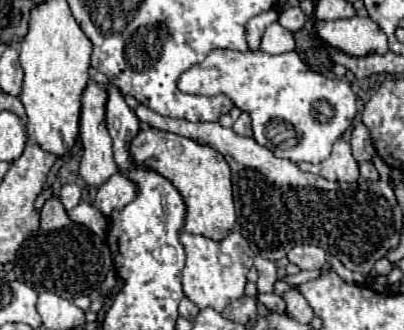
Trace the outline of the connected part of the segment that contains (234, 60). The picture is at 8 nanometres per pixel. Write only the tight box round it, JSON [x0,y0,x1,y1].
[178,49,356,163]

